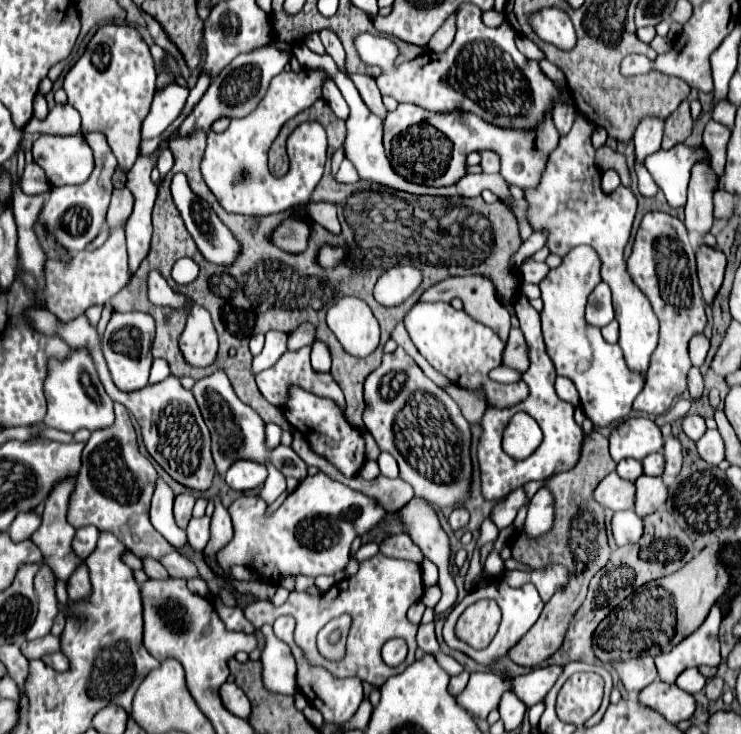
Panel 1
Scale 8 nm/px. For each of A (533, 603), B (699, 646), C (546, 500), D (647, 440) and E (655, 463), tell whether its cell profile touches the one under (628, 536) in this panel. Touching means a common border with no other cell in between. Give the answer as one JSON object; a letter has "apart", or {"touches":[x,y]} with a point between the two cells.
{"A":"apart","B":"apart","C":"apart","D":"apart","E":"apart"}

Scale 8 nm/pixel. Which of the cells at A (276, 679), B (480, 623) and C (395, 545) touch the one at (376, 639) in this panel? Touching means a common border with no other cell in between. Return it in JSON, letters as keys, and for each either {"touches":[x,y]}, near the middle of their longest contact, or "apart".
{"A":{"touches":[264,624]},"B":"apart","C":{"touches":[400,558]}}

